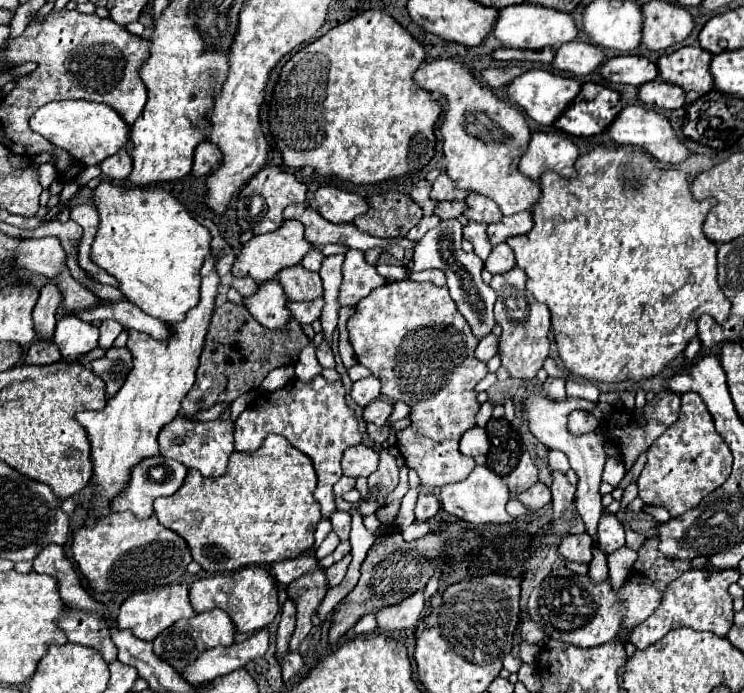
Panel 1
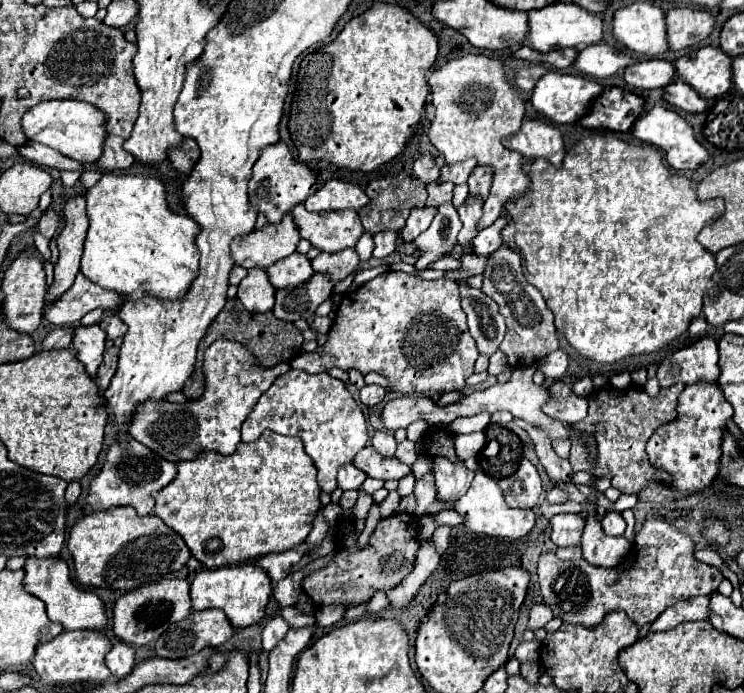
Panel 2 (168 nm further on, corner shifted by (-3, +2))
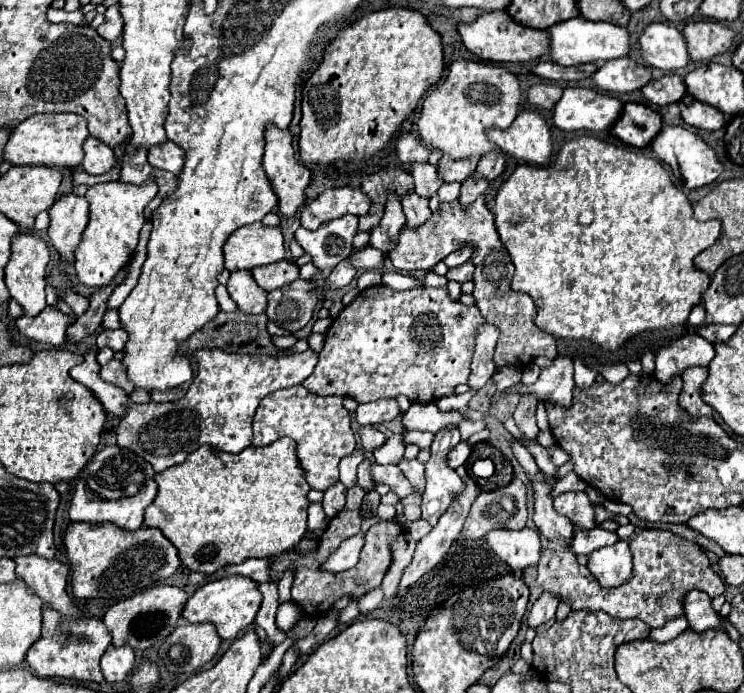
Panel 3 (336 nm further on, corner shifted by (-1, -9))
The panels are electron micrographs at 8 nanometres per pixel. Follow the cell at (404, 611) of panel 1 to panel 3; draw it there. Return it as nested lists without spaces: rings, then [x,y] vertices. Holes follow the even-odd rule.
[[[465,477],[465,481],[467,481],[467,491],[463,491],[463,495],[459,495],[459,499],[455,499],[455,503],[439,517],[439,523],[433,527],[433,531],[417,543],[413,561],[405,567],[401,575],[399,591],[405,591],[413,583],[417,583],[423,575],[427,575],[437,563],[441,563],[445,553],[461,533],[471,503],[477,499],[479,493],[479,487],[475,485],[473,479]]]

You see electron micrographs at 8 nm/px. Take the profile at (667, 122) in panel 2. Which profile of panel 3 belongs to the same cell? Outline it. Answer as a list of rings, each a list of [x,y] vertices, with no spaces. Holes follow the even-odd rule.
[[[663,125],[661,131],[653,137],[651,149],[661,161],[665,161],[671,167],[673,175],[677,179],[681,179],[685,183],[685,187],[689,187],[689,189],[713,183],[723,171],[721,163],[715,157],[715,151],[701,137],[697,137],[695,133],[687,131],[681,125]]]

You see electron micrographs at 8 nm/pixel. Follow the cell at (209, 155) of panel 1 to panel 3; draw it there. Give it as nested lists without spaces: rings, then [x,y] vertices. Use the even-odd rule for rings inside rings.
[[[167,141],[163,143],[163,147],[151,147],[149,163],[157,169],[165,169],[179,175],[183,171],[183,151],[179,145]]]

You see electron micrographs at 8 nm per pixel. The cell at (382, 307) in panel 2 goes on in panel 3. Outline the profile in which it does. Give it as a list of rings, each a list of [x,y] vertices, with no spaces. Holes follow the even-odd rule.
[[[385,285],[369,287],[333,319],[325,333],[325,345],[319,353],[317,367],[303,381],[303,387],[319,395],[353,397],[359,403],[397,395],[407,395],[413,403],[437,401],[437,395],[451,395],[457,385],[469,381],[473,335],[479,323],[485,323],[479,309],[453,301],[447,287],[417,287],[409,291],[393,291]]]

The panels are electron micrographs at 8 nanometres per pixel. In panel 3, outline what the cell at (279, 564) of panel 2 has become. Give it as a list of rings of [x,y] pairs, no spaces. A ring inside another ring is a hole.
[[[245,559],[239,565],[227,567],[227,573],[237,573],[249,579],[255,579],[257,583],[269,583],[271,581],[271,561],[269,559]]]

